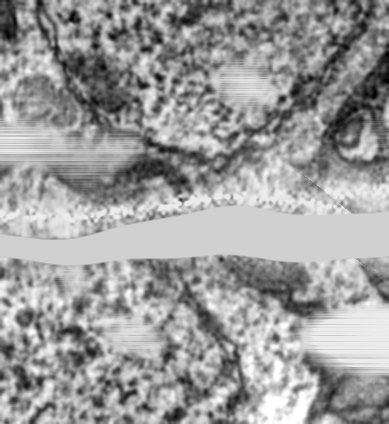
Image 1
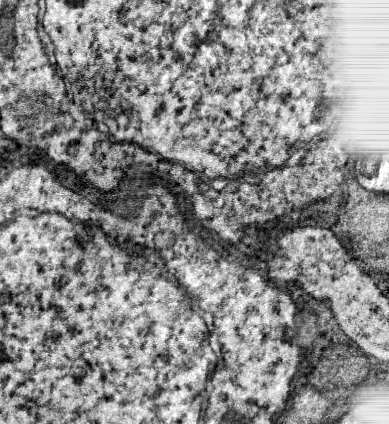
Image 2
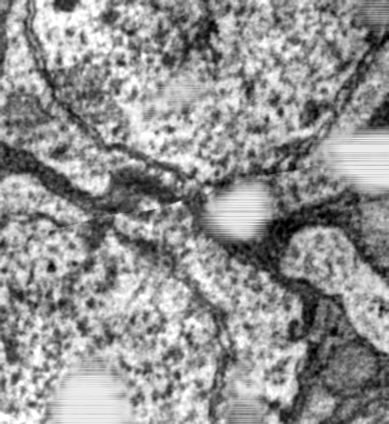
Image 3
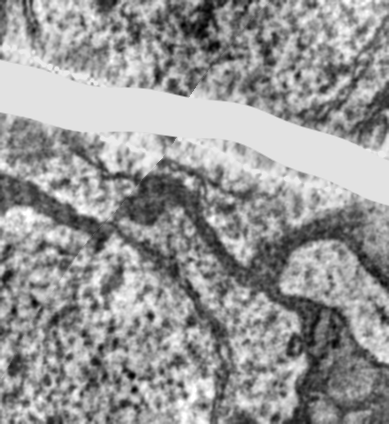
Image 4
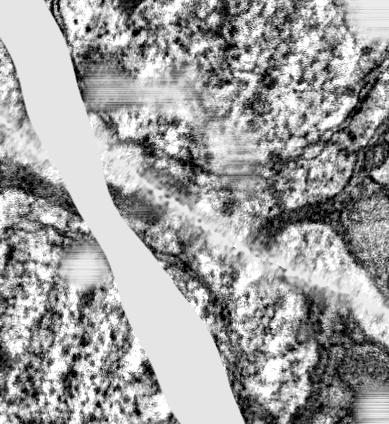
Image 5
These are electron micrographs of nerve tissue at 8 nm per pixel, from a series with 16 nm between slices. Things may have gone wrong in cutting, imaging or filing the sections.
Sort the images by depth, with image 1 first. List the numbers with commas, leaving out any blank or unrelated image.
1, 2, 3, 4, 5

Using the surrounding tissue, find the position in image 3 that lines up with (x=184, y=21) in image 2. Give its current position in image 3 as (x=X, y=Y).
(x=173, y=24)

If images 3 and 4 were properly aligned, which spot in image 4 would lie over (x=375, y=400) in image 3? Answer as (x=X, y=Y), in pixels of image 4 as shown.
(x=377, y=411)

